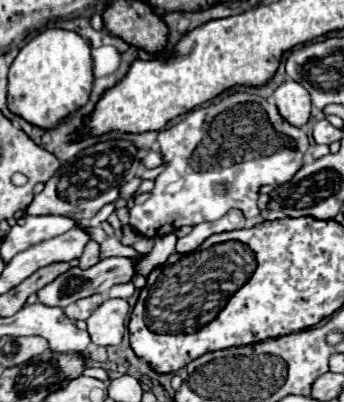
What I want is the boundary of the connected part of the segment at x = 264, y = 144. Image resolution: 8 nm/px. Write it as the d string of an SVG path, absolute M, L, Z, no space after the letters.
M234 91L210 105L192 109L176 125L162 129L158 133L158 145L166 169L154 179L154 189L150 191L148 201L130 209L130 227L144 237L162 237L180 229L182 225L216 221L230 209L240 209L244 217L260 215L256 205L258 187L282 185L290 181L298 167L302 167L304 163L308 137L302 129L290 125L284 117L280 117L278 107L272 99L254 93Z

